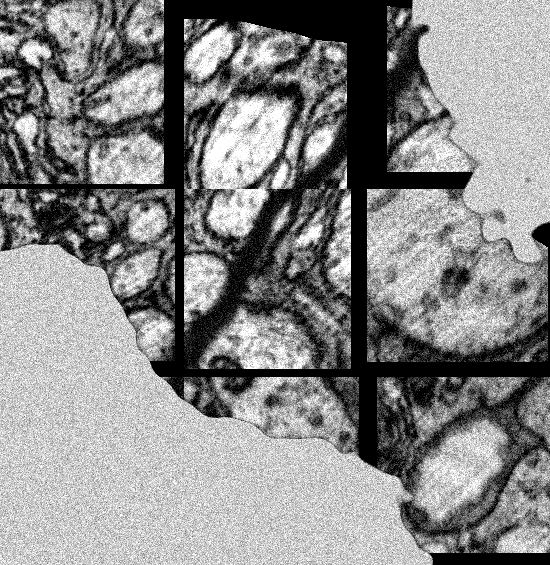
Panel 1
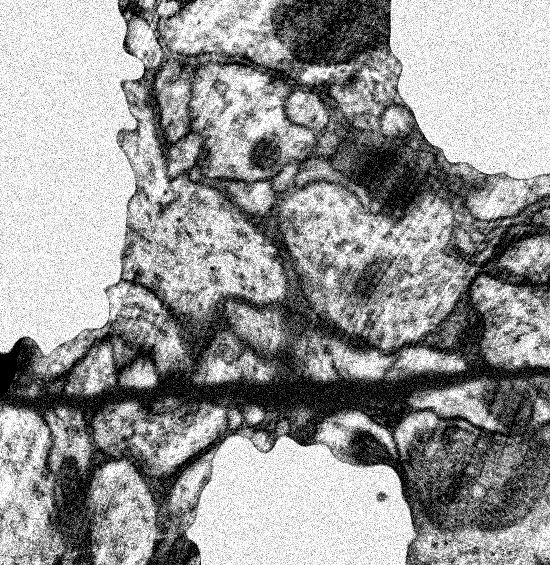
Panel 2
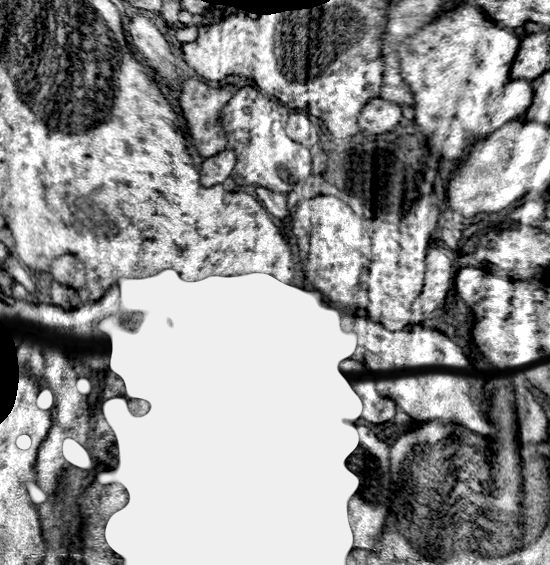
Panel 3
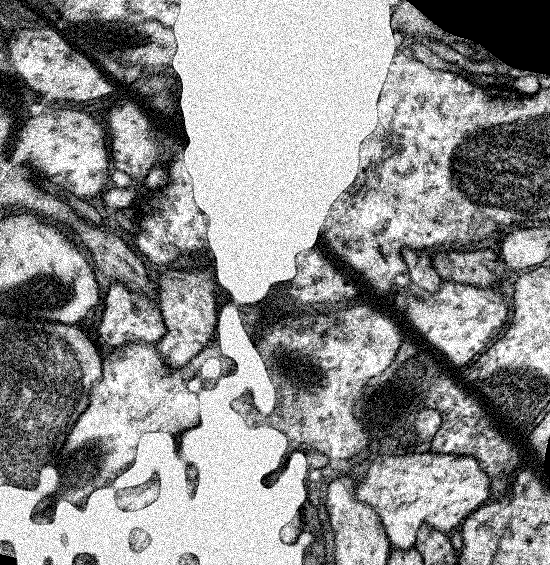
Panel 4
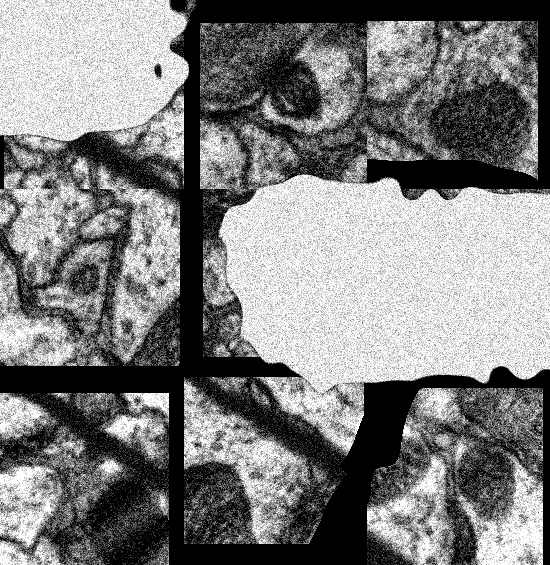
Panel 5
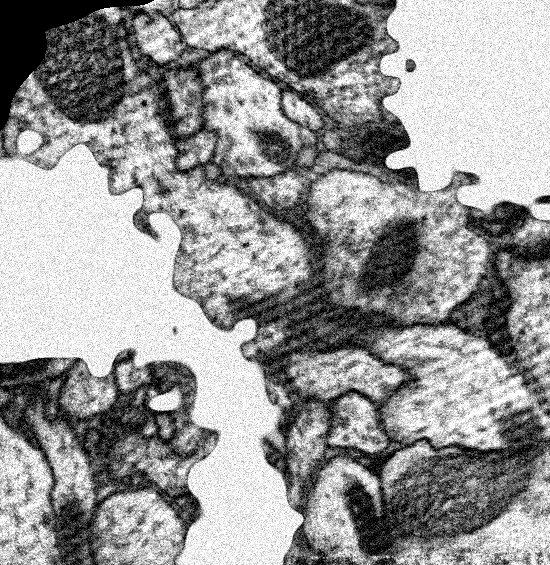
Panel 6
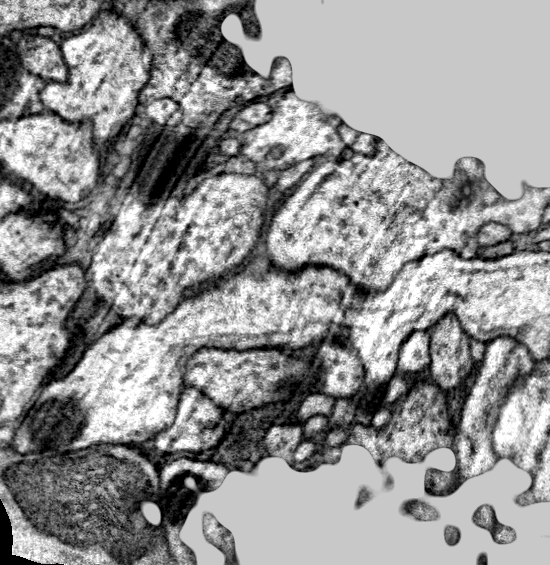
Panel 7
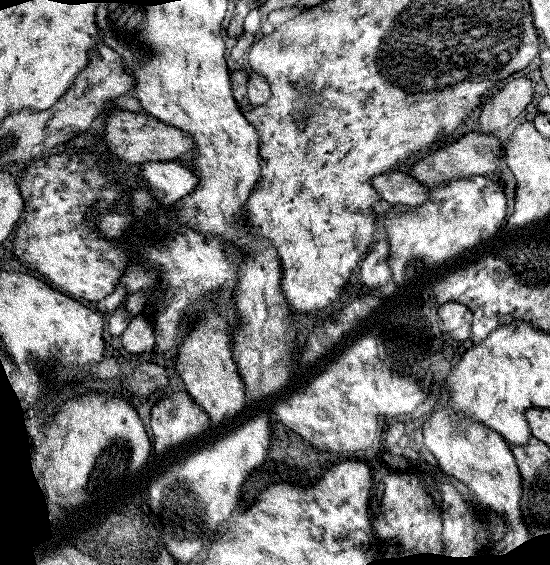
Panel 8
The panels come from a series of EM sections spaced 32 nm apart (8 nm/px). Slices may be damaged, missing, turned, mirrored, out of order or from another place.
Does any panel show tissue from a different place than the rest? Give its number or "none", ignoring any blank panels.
1

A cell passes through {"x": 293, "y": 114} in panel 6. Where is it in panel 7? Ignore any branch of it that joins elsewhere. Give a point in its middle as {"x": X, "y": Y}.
{"x": 255, "y": 114}

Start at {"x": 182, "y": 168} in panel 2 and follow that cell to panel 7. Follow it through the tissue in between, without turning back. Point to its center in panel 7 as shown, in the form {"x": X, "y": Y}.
{"x": 359, "y": 139}

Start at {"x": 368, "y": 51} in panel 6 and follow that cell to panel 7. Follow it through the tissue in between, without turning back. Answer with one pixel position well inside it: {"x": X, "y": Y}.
{"x": 217, "y": 53}

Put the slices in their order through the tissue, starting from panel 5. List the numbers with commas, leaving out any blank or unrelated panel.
5, 7, 3, 8, 2, 4, 6

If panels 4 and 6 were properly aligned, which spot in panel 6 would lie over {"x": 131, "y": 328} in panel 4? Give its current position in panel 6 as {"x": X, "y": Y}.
{"x": 361, "y": 424}

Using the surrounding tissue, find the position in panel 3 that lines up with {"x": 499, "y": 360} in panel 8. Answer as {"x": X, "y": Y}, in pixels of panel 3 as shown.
{"x": 445, "y": 83}

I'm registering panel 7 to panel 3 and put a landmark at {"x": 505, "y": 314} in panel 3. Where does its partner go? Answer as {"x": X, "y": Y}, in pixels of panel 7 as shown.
{"x": 33, "y": 320}

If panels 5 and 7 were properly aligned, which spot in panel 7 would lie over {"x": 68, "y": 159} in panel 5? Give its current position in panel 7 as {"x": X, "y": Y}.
{"x": 273, "y": 180}

